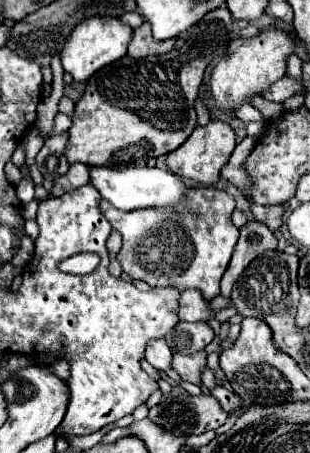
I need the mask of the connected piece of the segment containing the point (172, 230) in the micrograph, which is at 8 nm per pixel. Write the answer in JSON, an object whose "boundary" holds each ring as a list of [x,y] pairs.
{"boundary":[[[191,188],[187,208],[145,208],[121,212],[107,200],[99,202],[99,210],[113,230],[123,236],[117,260],[131,278],[141,278],[149,286],[171,286],[177,290],[197,288],[207,302],[219,294],[219,282],[225,274],[239,230],[231,224],[235,200],[217,188]]]}

